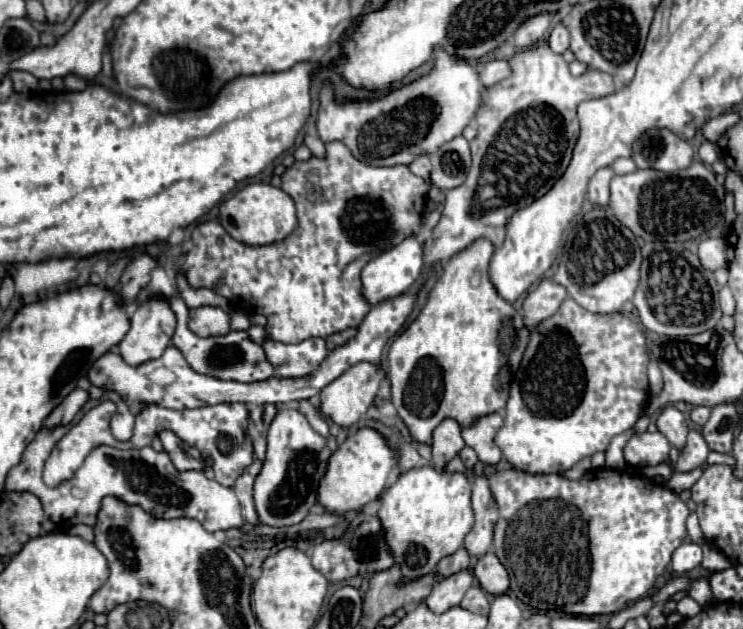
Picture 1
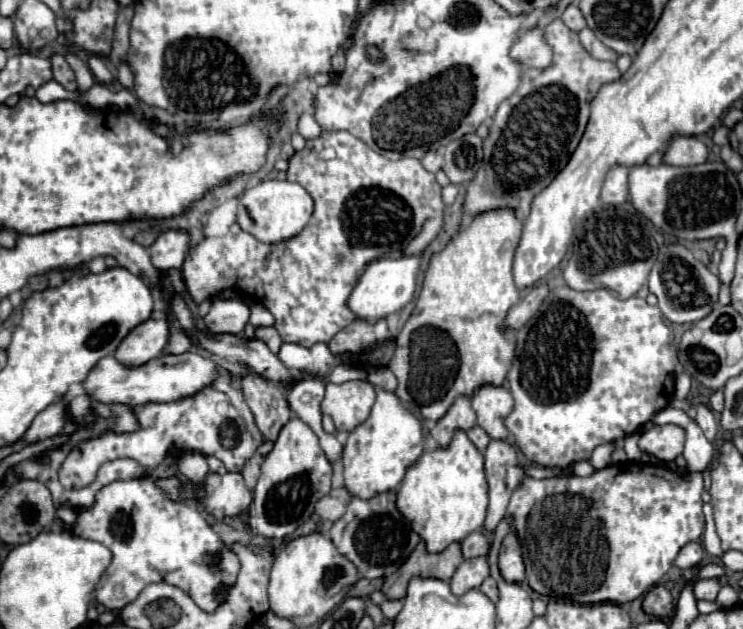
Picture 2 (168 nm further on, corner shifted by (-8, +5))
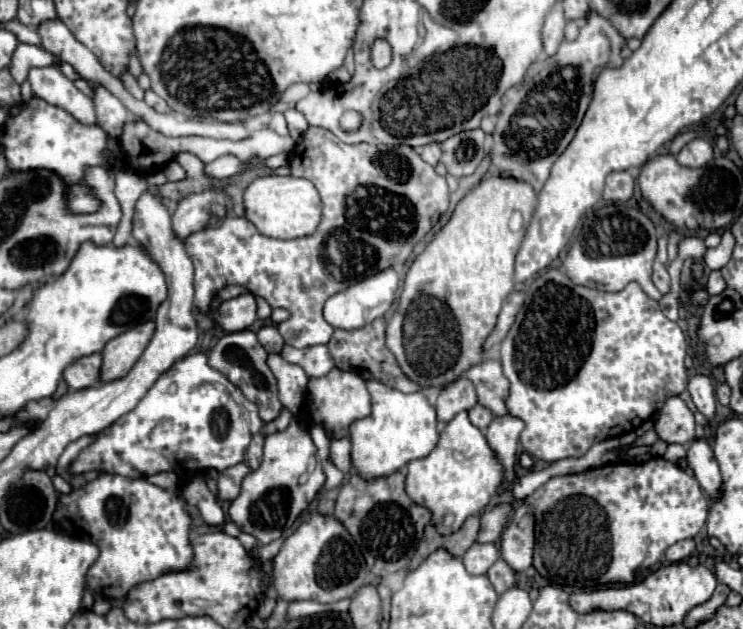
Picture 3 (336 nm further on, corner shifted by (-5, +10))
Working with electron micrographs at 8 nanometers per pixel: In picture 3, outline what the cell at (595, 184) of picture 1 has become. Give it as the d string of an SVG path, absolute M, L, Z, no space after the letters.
M628 170L612 172L604 184L604 200L608 202L626 202L634 192L634 178Z

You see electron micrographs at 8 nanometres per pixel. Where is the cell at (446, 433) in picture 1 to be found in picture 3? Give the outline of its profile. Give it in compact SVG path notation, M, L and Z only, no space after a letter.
M458 378L450 386L446 386L436 400L436 416L438 422L450 422L458 412L470 410L476 406L474 384L468 378Z

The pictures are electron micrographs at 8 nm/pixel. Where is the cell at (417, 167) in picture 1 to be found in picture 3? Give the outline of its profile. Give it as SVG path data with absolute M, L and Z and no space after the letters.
M432 142L432 144L428 144L428 146L418 148L418 152L420 152L422 160L424 160L424 162L428 162L430 166L436 166L436 164L438 164L438 160L440 160L440 144L436 144L436 142Z

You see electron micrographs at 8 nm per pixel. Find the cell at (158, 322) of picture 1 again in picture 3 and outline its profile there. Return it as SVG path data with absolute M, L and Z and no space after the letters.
M144 322L142 326L134 326L134 330L128 330L120 334L118 338L112 338L104 350L102 350L102 382L112 382L116 378L122 378L130 372L134 362L142 356L146 350L156 324Z

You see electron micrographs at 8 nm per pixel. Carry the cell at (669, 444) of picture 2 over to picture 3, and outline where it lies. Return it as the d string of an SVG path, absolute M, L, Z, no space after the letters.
M678 396L666 400L660 408L654 430L666 444L688 444L694 440L694 414Z

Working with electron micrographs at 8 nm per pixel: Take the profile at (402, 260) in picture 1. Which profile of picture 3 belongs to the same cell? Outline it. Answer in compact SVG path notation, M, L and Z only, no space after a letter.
M386 268L370 278L364 278L362 282L334 294L328 298L326 306L324 306L324 318L334 326L334 328L344 328L344 330L354 330L354 328L362 328L366 324L370 324L372 320L376 318L382 318L394 298L396 298L396 290L398 290L398 284L400 284L400 278L396 274L394 268Z

